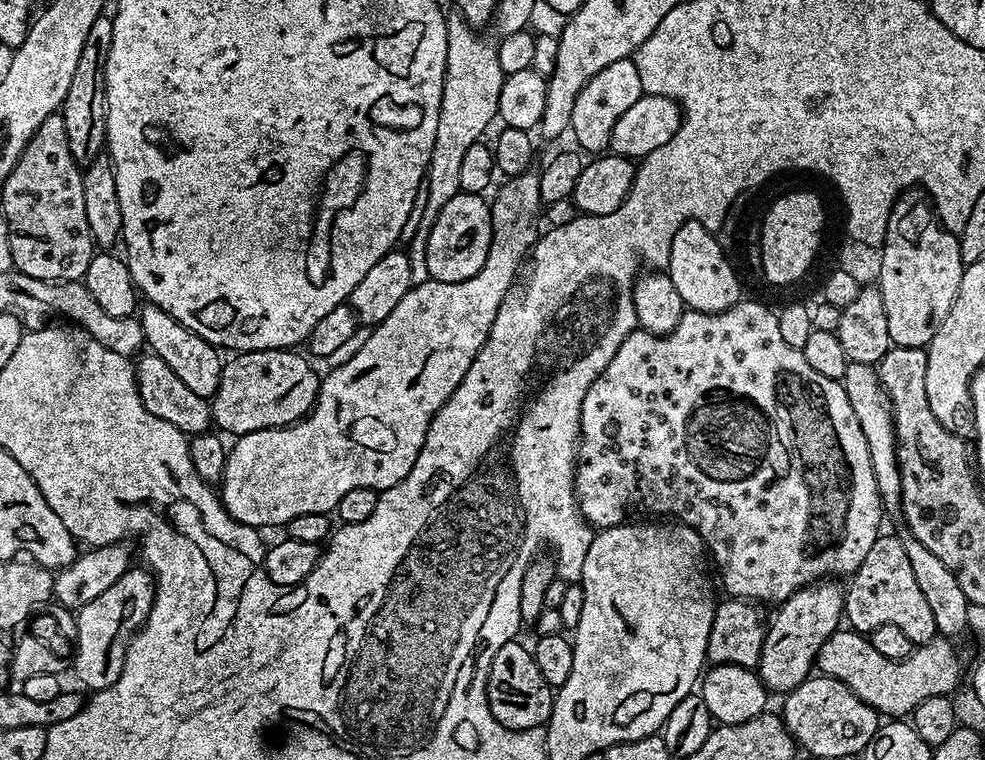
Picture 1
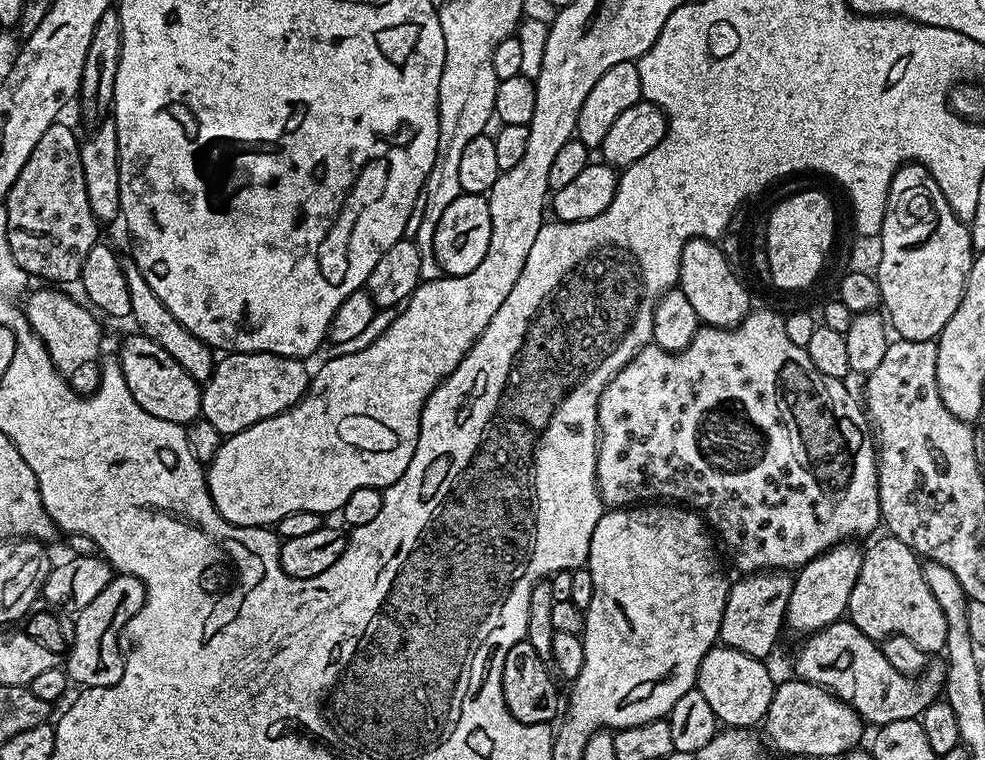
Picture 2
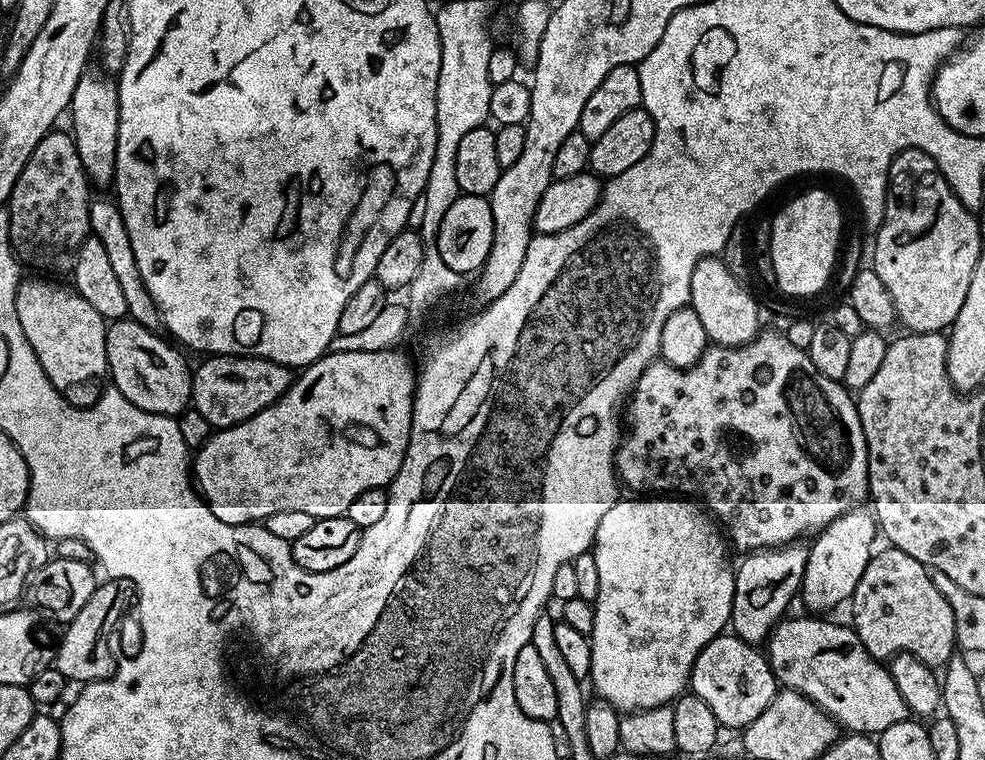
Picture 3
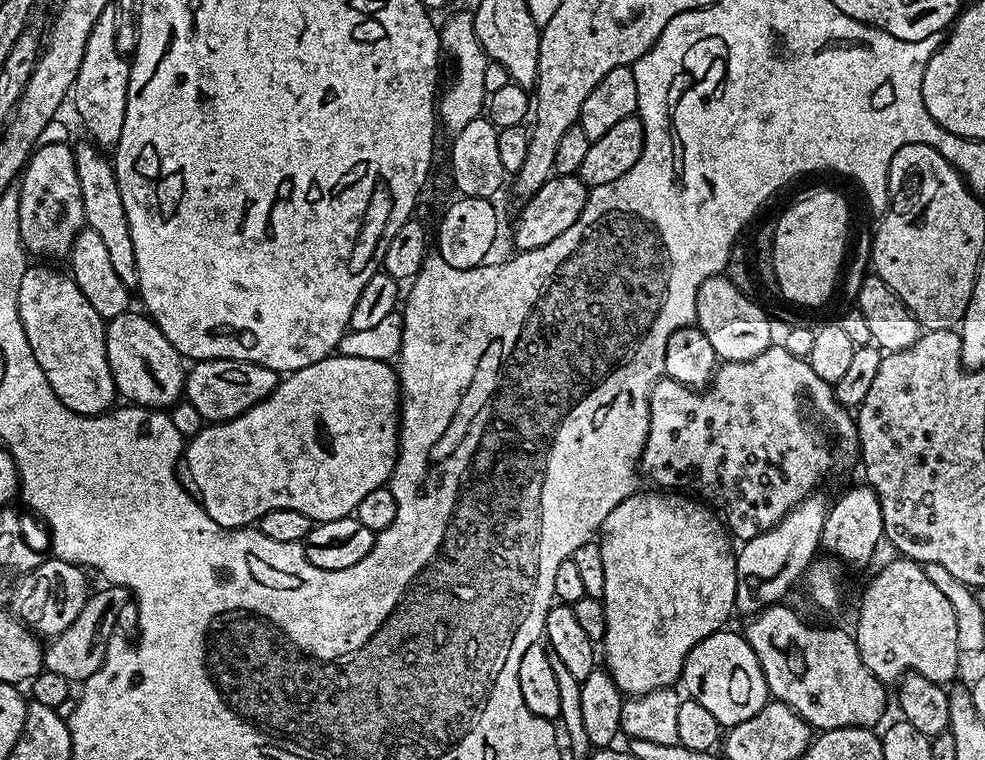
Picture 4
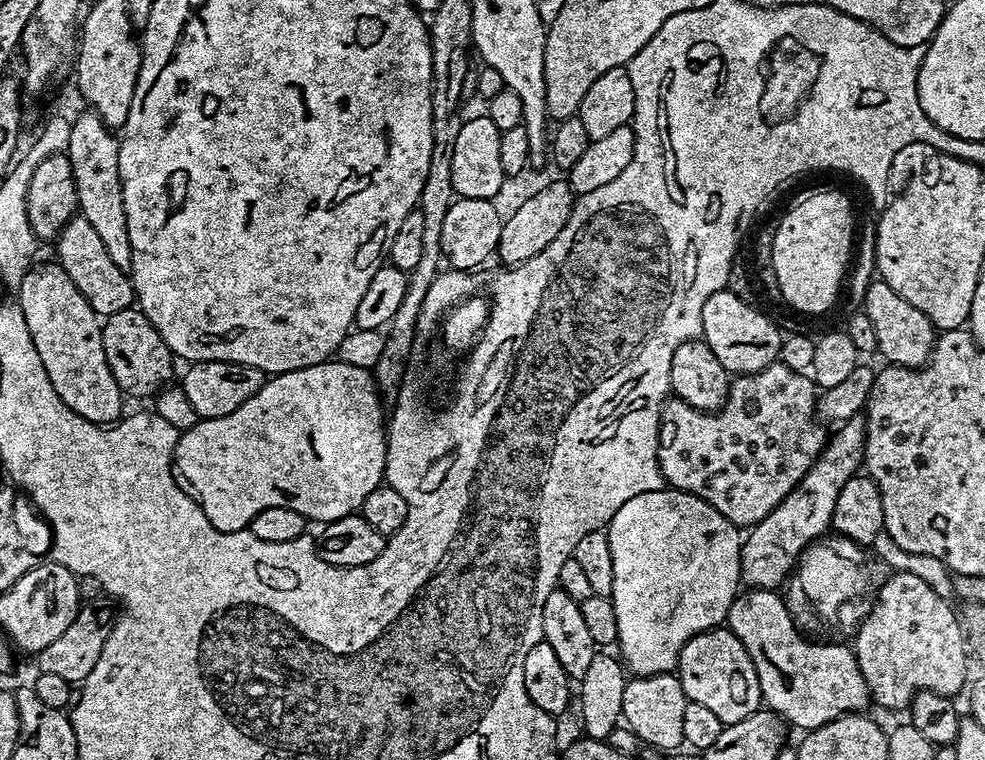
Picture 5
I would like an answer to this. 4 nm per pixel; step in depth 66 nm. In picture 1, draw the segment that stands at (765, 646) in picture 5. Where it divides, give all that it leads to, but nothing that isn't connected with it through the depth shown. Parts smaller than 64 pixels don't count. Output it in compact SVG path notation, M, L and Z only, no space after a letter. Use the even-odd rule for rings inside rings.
M855 630L844 631L836 631L817 654L816 664L819 671L825 676L832 676L846 686L850 686L850 690L854 690L854 694L858 694L862 702L876 709L881 717L904 718L912 714L915 708L928 698L954 693L956 683L960 680L960 660L956 657L956 648L952 645L955 643L951 639L933 638L930 642L919 645L905 660L891 660L890 657L878 654L878 650L874 650L871 639L867 635Z

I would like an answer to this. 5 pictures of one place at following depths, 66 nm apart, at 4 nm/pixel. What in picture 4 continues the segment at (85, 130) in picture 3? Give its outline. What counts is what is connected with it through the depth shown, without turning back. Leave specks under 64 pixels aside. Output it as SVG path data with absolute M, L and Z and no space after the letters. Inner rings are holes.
M108 8L94 22L90 38L86 38L86 50L82 54L82 66L78 66L76 81L70 89L70 104L76 107L84 128L89 132L91 143L101 150L115 149L118 138L122 138L122 122L126 122L126 94L128 93L129 61L120 53L116 45L116 10Z

